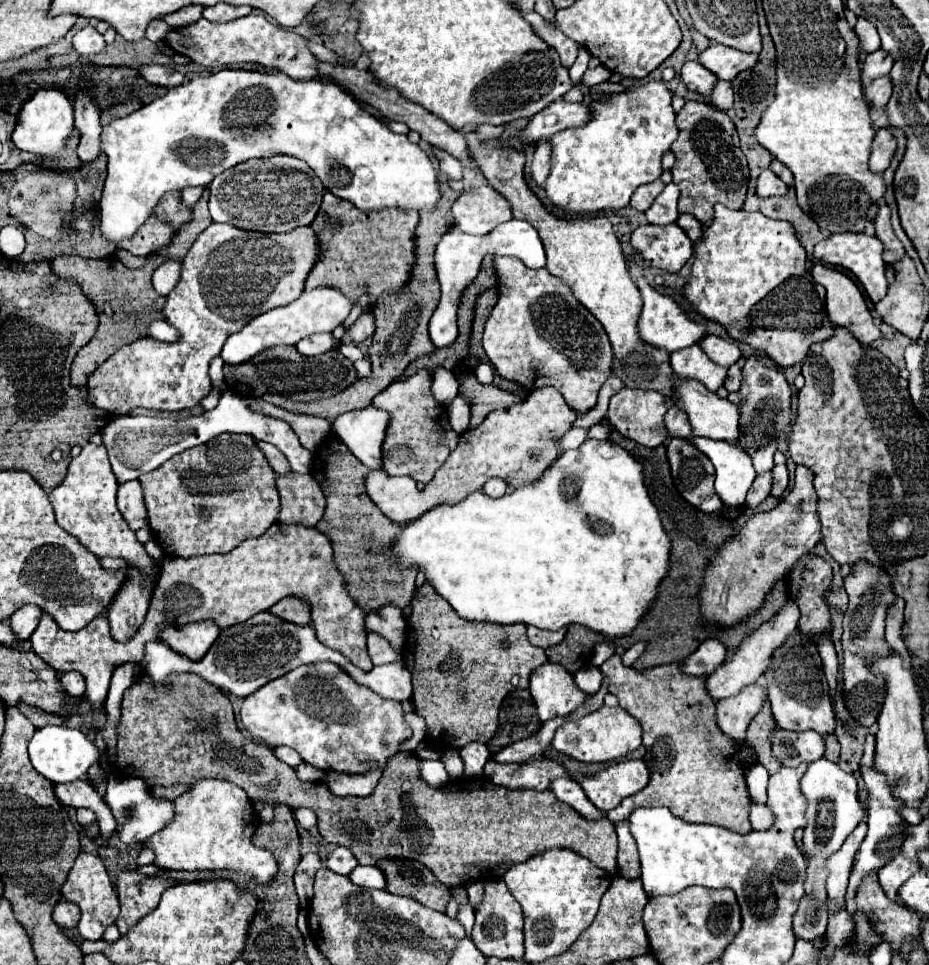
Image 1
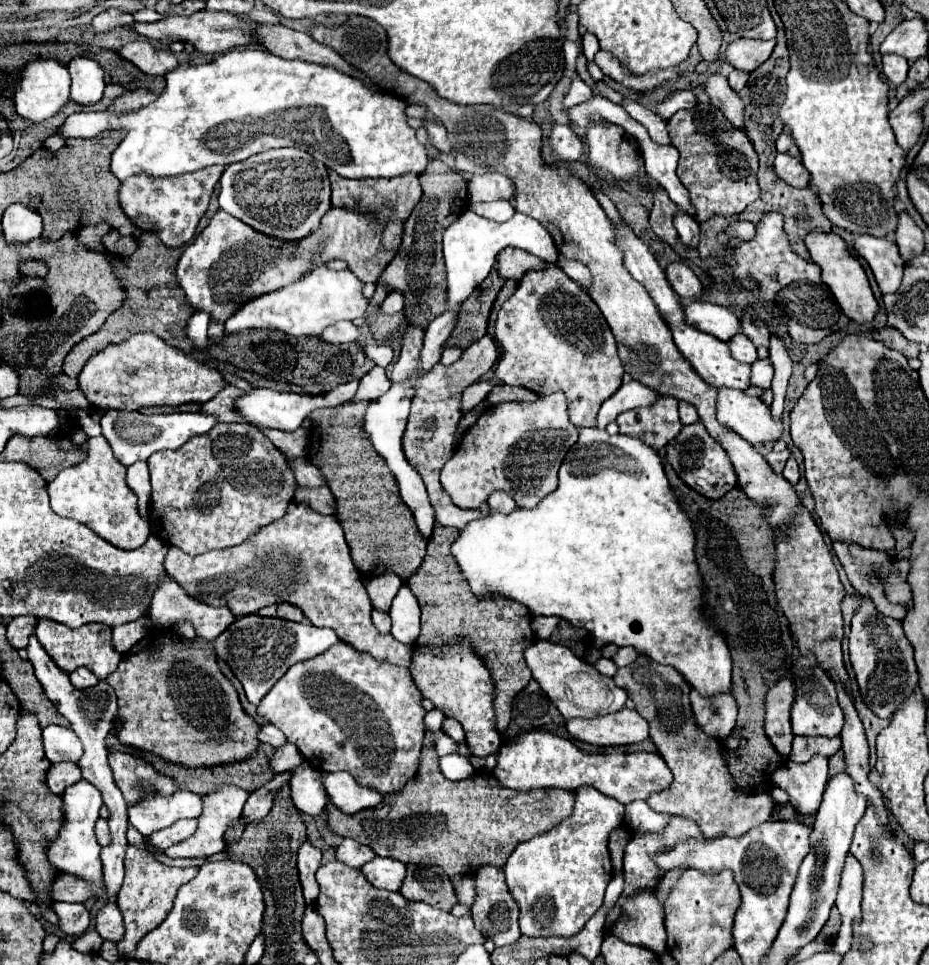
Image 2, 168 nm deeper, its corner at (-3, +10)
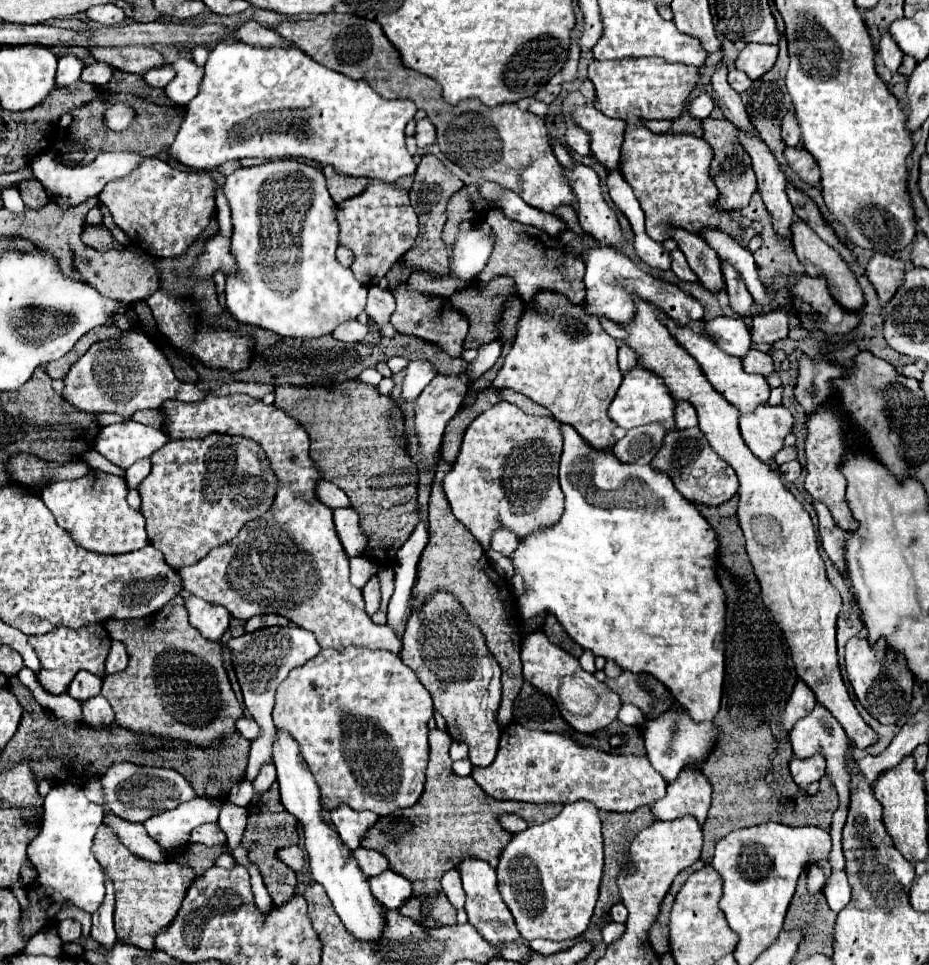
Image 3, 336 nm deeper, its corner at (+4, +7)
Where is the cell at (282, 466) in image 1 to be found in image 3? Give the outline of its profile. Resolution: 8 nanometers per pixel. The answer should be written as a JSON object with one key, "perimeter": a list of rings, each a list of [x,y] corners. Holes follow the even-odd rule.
{"perimeter":[[[320,480],[316,492],[318,492],[318,498],[320,498],[326,506],[330,506],[330,508],[350,508],[350,500],[348,500],[348,496],[344,494],[344,490],[340,490],[340,488],[338,488],[336,484],[332,484],[332,482]]]}

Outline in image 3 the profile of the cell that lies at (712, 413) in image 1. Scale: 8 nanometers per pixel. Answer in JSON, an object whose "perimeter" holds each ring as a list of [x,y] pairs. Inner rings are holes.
{"perimeter":[[[762,406],[750,416],[740,416],[740,430],[746,446],[762,462],[772,462],[782,450],[784,438],[792,432],[794,418],[784,406]]]}

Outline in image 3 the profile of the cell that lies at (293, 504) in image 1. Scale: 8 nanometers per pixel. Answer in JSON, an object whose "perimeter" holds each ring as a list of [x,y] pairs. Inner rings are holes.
{"perimeter":[[[354,508],[334,510],[334,524],[340,536],[340,542],[350,558],[362,556],[368,546],[368,538],[360,528],[360,516]]]}

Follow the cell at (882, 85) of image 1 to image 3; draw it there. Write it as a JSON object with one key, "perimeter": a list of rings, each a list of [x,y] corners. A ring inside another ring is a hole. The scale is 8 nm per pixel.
{"perimeter":[[[886,30],[886,32],[882,34],[882,38],[880,38],[878,52],[880,52],[882,60],[884,60],[884,66],[886,66],[892,74],[896,74],[898,66],[902,64],[902,56],[904,56],[904,52],[902,52],[902,50],[898,48],[898,44],[892,40],[892,36],[888,34],[888,30]]]}

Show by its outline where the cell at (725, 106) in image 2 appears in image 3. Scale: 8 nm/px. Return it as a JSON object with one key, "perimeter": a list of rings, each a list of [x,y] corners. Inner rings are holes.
{"perimeter":[[[740,130],[740,140],[744,148],[748,150],[748,154],[752,156],[754,172],[758,176],[758,192],[764,200],[766,210],[772,216],[772,226],[778,238],[792,242],[790,224],[794,220],[794,212],[792,212],[792,204],[784,190],[786,188],[784,172],[780,170],[776,158],[766,148],[766,144],[762,144],[760,140],[754,140],[752,136],[746,136],[746,132],[742,130]]]}

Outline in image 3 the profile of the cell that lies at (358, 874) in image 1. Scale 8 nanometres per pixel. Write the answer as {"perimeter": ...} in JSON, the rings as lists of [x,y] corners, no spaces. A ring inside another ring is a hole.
{"perimeter":[[[392,870],[382,872],[382,876],[370,878],[370,888],[378,902],[388,910],[398,910],[412,896],[412,882]]]}

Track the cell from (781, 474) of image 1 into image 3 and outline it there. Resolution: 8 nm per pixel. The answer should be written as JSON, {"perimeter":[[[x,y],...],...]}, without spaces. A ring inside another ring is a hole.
{"perimeter":[[[798,460],[786,462],[786,464],[782,464],[782,466],[780,466],[780,474],[782,474],[782,478],[784,478],[784,480],[794,482],[794,480],[802,474],[802,466],[800,466],[800,462],[798,462]]]}

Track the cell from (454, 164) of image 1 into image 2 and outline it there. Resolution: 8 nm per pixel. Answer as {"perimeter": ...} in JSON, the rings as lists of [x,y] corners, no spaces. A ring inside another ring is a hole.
{"perimeter":[[[425,123],[425,129],[427,129],[427,135],[429,135],[429,143],[435,149],[439,149],[441,153],[451,153],[451,143],[449,143],[447,131],[441,123],[433,123],[433,125]]]}

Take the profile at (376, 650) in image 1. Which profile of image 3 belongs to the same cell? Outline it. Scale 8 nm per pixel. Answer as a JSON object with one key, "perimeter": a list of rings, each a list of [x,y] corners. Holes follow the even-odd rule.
{"perimeter":[[[378,574],[372,576],[372,580],[364,586],[362,594],[364,594],[364,600],[366,600],[366,612],[372,616],[380,608],[380,580],[378,580]]]}

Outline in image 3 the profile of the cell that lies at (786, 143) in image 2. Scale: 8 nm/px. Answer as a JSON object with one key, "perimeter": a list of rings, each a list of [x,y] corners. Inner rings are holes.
{"perimeter":[[[788,112],[782,120],[782,140],[786,146],[798,146],[800,144],[800,128],[794,112]]]}

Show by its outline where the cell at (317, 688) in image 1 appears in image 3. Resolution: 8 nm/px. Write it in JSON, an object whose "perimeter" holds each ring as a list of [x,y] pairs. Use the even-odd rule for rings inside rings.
{"perimeter":[[[354,646],[346,650],[320,650],[318,656],[294,668],[278,686],[272,716],[276,728],[288,730],[300,744],[302,756],[320,788],[324,810],[346,804],[358,812],[370,810],[378,816],[388,816],[418,802],[424,790],[428,722],[434,716],[434,708],[430,692],[422,686],[418,676],[402,664],[398,654]]]}

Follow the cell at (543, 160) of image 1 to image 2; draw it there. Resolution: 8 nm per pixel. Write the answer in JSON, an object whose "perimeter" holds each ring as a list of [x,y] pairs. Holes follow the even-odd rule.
{"perimeter":[[[555,125],[549,133],[549,147],[559,163],[571,163],[581,157],[581,139],[569,125]]]}

